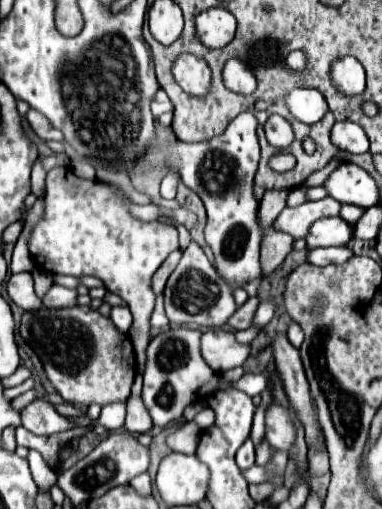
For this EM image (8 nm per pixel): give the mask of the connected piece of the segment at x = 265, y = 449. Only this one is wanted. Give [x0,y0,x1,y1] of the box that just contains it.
[255,439,271,465]

